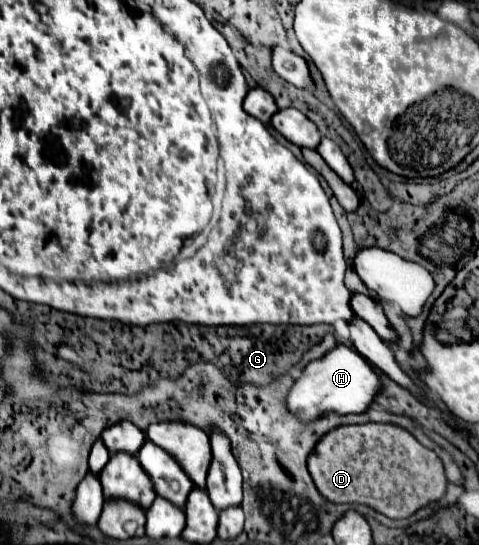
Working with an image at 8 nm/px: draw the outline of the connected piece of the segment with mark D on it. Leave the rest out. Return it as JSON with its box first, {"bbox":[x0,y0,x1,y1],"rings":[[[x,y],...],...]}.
{"bbox":[307,424,447,518],"rings":[[[395,424],[339,426],[323,436],[307,460],[311,478],[329,502],[367,504],[389,518],[409,518],[429,502],[441,500],[447,478],[439,456]]]}

